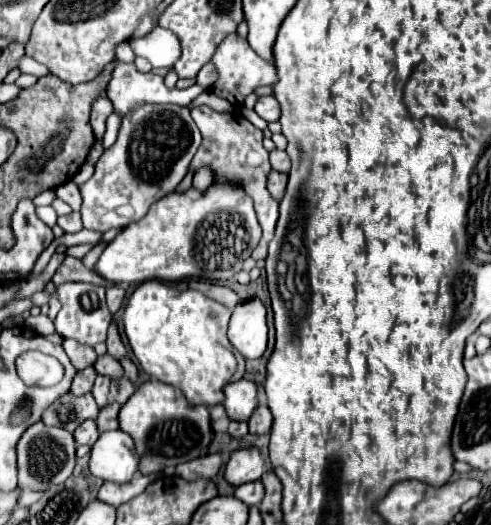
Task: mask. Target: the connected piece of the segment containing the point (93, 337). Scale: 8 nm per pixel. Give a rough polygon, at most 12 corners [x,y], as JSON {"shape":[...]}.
{"shape":[[57,287],[61,311],[55,329],[95,347],[107,339],[113,317],[105,287]]}

